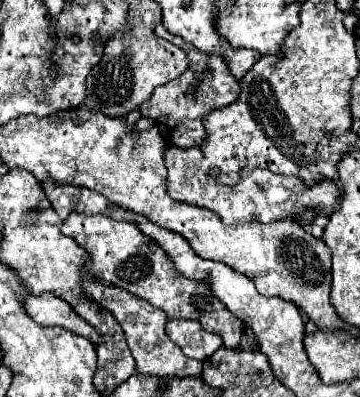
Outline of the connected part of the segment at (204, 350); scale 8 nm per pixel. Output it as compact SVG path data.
M169 319L165 331L169 339L175 345L179 345L187 357L199 359L199 361L209 359L223 345L221 335L201 329L201 323L197 321Z

